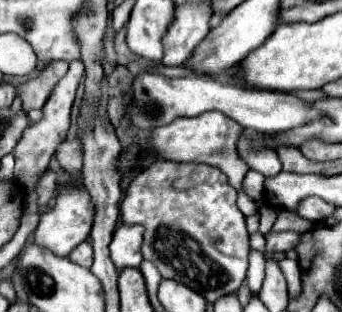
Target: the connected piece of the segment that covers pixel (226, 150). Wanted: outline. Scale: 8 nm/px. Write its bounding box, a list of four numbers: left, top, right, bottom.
[149,111,257,215]

